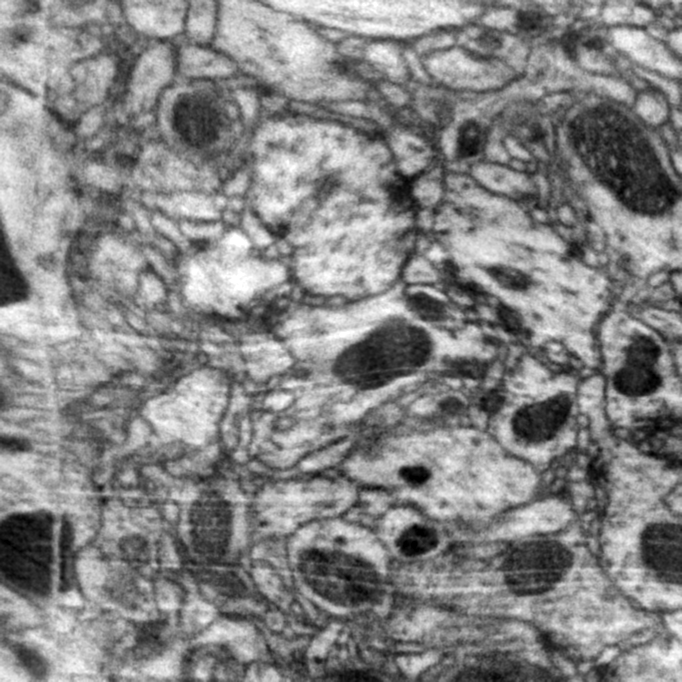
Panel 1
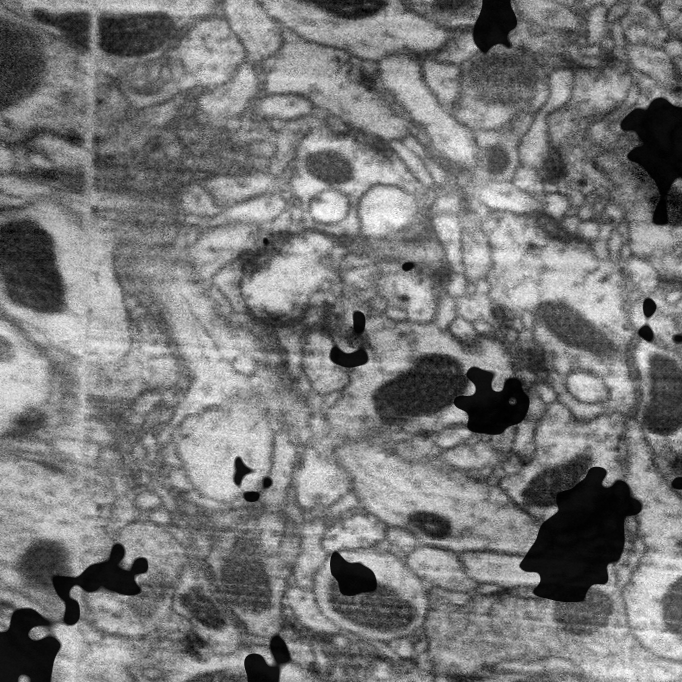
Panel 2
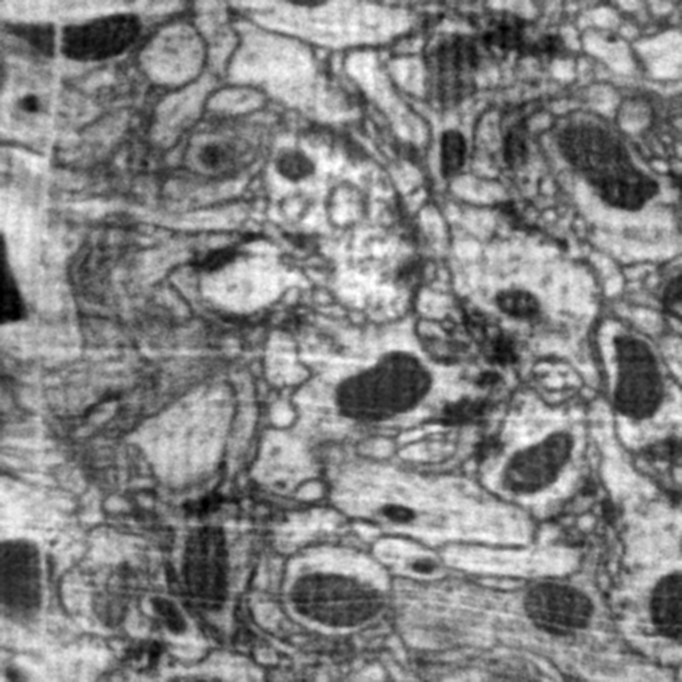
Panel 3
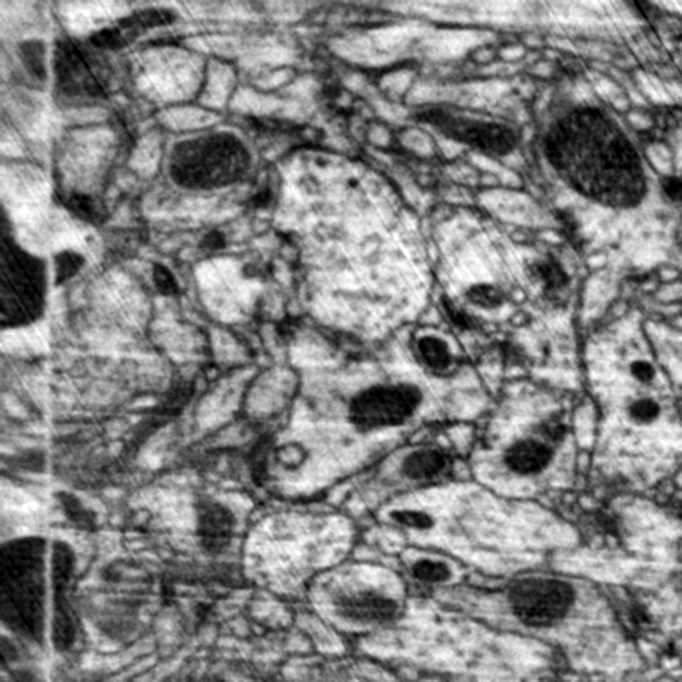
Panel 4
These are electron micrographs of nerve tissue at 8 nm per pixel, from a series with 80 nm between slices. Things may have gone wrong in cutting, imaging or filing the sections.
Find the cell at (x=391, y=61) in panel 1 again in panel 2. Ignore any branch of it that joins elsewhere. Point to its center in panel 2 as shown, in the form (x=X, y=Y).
(x=402, y=75)

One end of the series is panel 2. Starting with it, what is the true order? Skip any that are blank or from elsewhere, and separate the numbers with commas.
2, 3, 1, 4

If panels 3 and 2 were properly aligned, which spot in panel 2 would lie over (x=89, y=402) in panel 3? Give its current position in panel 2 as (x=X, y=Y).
(x=132, y=396)

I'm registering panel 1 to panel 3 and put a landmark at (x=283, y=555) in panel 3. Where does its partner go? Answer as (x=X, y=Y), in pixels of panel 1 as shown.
(x=284, y=525)

